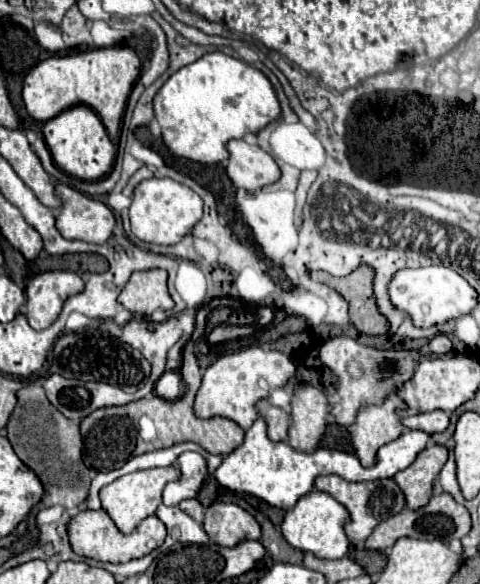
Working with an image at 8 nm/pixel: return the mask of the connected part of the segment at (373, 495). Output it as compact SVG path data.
M325 475L325 477L315 479L315 489L333 495L339 503L343 503L347 507L347 511L351 515L351 521L347 523L345 531L347 531L347 537L351 539L353 545L363 543L381 521L401 513L407 505L405 495L399 489L399 485L395 483L395 479L377 479L377 481L351 483L351 481L345 481L343 477L339 477L339 475Z

